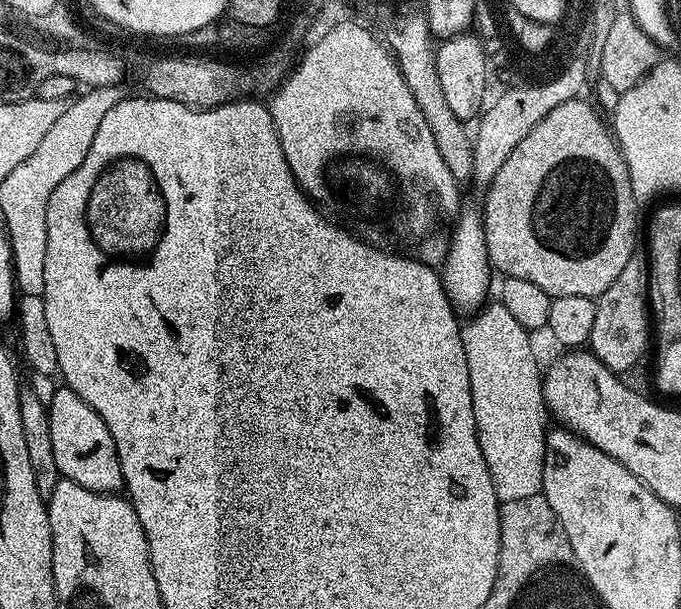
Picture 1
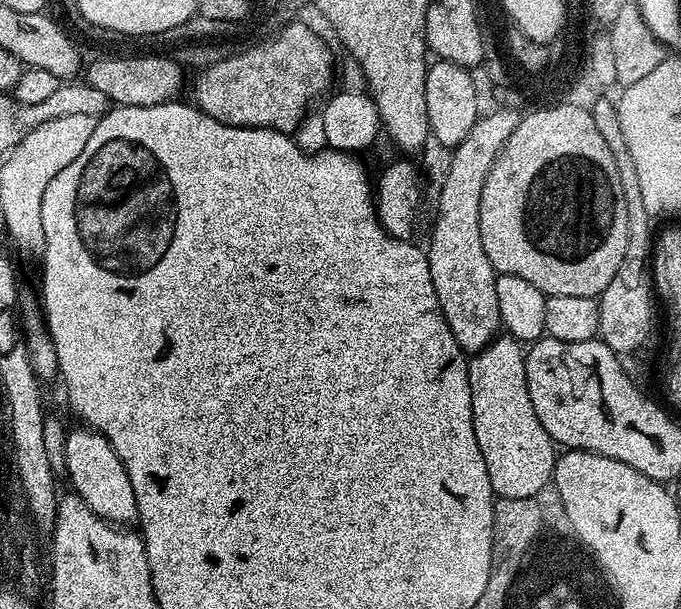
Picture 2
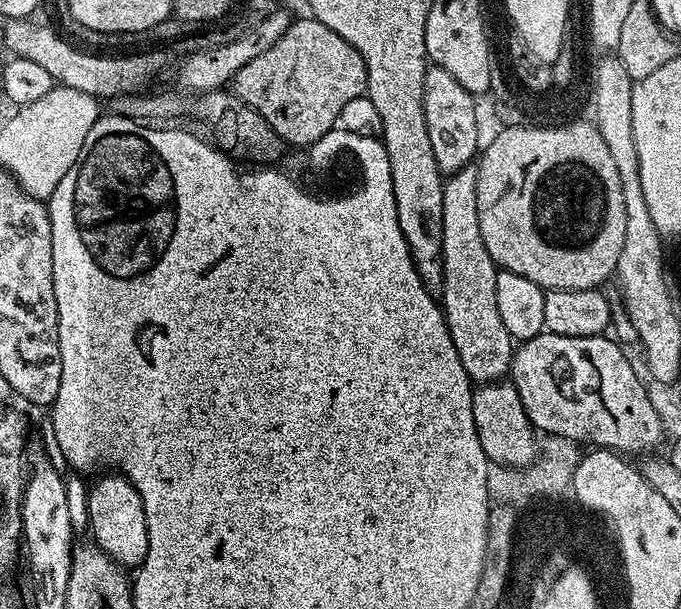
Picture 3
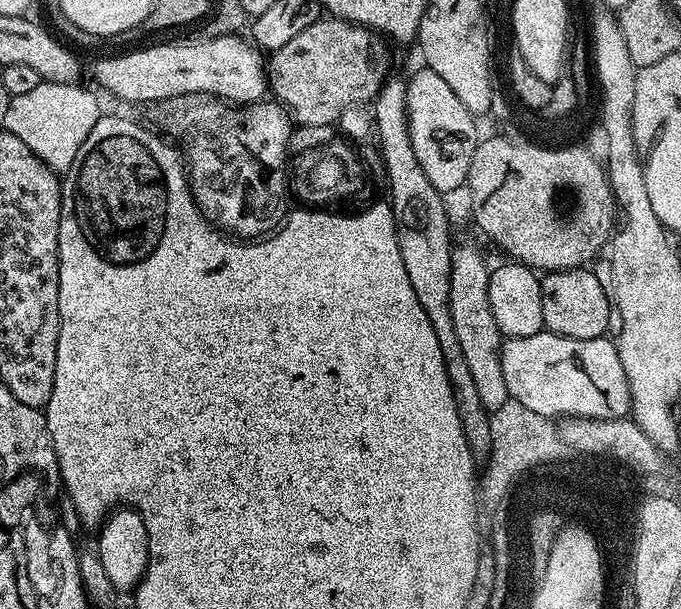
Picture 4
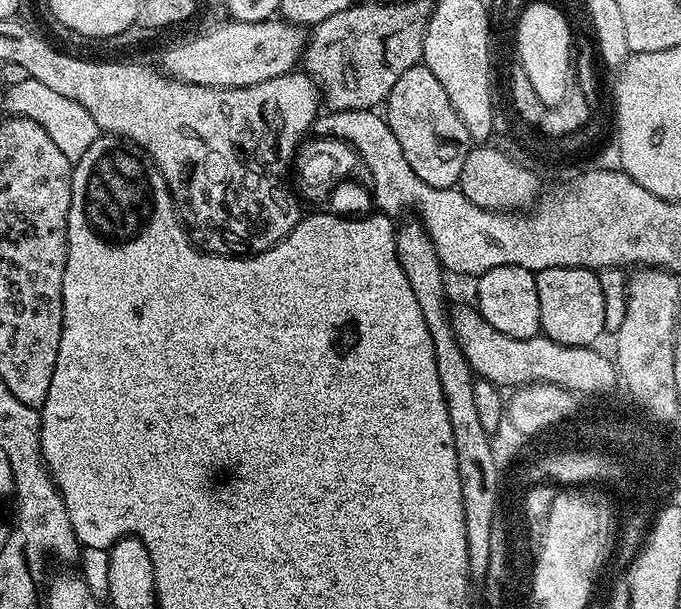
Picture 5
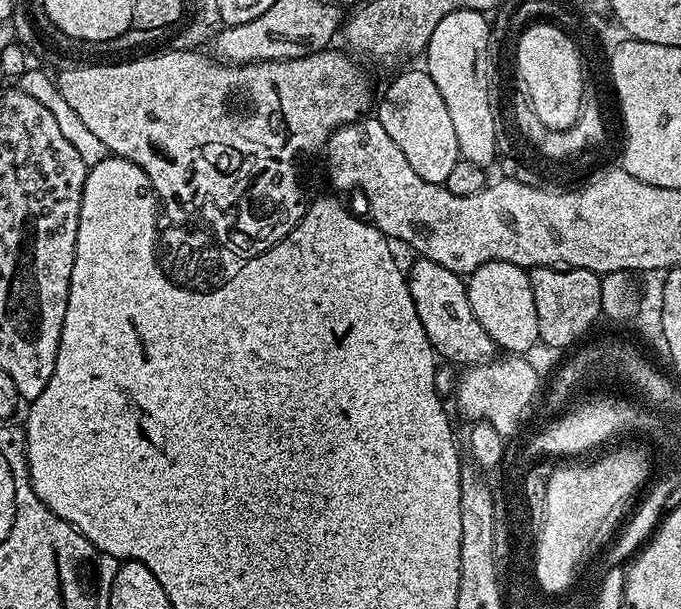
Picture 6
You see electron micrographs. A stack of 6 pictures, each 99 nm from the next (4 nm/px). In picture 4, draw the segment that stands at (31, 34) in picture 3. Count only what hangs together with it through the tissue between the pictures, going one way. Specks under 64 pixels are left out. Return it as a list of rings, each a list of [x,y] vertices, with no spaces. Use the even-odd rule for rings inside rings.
[[[233,34],[224,36],[209,35],[209,40],[197,39],[194,44],[152,44],[149,48],[140,48],[137,52],[124,52],[121,56],[108,56],[92,68],[92,76],[112,96],[125,100],[128,104],[151,106],[158,100],[169,100],[175,96],[194,96],[201,94],[223,101],[233,100],[239,106],[255,104],[265,99],[268,87],[266,60],[261,49],[247,39],[239,40]]]

